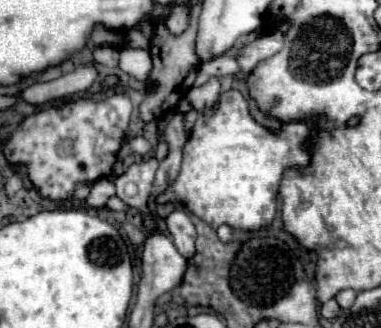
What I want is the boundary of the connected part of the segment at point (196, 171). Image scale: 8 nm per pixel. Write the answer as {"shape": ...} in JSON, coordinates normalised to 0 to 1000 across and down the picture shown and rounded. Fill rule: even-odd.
{"shape":[[[604,271],[577,290],[572,320],[514,363],[504,405],[478,448],[478,509],[457,552],[404,607],[415,625],[483,625],[514,662],[541,674],[562,704],[577,686],[604,686],[635,704],[682,704],[709,692],[724,649],[724,595],[751,509],[798,509],[808,460],[798,424],[814,412],[814,381],[772,369],[740,381],[730,412],[703,405],[656,345],[630,277]]]}

